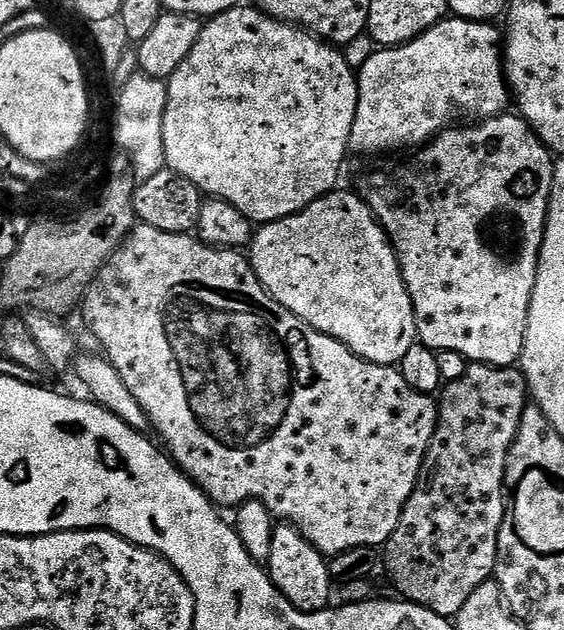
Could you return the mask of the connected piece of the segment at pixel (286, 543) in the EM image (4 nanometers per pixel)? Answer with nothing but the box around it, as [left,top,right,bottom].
[265,522,333,612]

